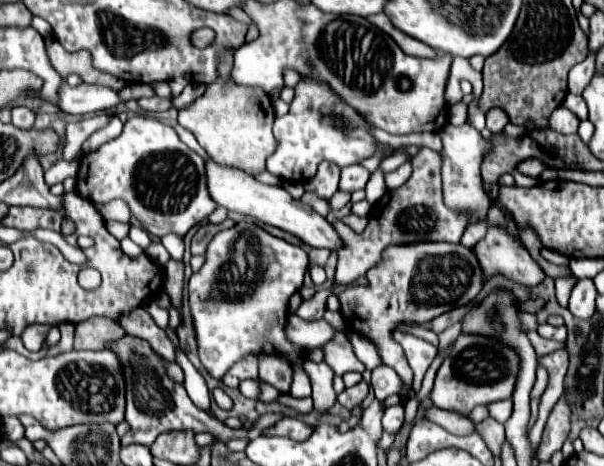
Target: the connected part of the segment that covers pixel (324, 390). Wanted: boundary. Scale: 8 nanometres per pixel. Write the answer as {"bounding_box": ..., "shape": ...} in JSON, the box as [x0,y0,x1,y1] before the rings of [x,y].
{"bounding_box":[188,222,336,414],"shape":[[[238,222],[234,228],[218,232],[208,244],[204,266],[194,272],[188,282],[188,300],[198,336],[200,360],[214,378],[220,380],[226,370],[246,354],[278,354],[292,364],[302,362],[312,382],[312,400],[316,412],[328,414],[336,404],[336,392],[332,388],[332,368],[328,368],[326,362],[304,362],[300,350],[296,350],[284,334],[288,318],[288,298],[302,288],[306,270],[308,254],[302,252],[300,246],[276,238],[254,224]]]}

